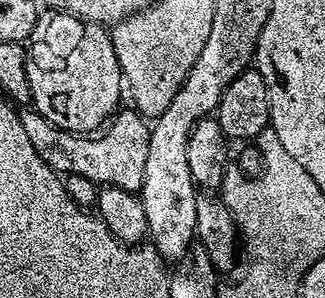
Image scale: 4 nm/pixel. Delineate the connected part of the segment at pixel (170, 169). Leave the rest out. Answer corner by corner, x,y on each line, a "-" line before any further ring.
174,97
166,110
158,114
150,125
148,159
145,160
140,190
149,240
154,240
153,248
161,253
167,262
177,262
185,258
196,237
196,199
199,190
192,179
192,171
188,171
188,139
194,124
212,113
208,107
187,97

